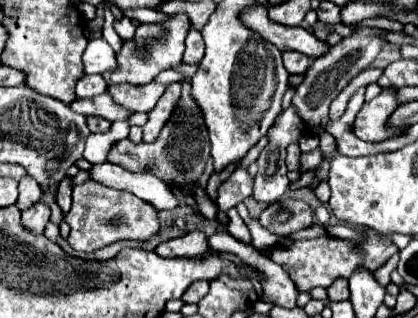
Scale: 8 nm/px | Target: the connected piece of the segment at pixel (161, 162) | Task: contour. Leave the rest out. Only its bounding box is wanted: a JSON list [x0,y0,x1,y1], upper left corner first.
[108,81,210,213]

